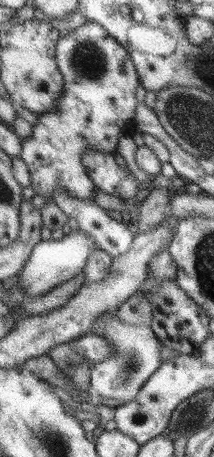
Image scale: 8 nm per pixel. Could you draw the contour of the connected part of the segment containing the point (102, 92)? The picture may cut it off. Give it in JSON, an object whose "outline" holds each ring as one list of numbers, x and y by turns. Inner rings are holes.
{"outline":[[88,20,81,27,62,35,55,48,55,59,63,76,63,93,55,102,54,108,38,114,38,121,32,125,31,135,22,138,20,156,28,165,35,195,44,196,46,203,54,202,52,193,55,188,63,188,71,197,94,201,97,187,87,175,82,162,83,154,88,149,115,153,119,137,135,130,134,117,138,106,135,94,141,80,129,52,95,21]]}

